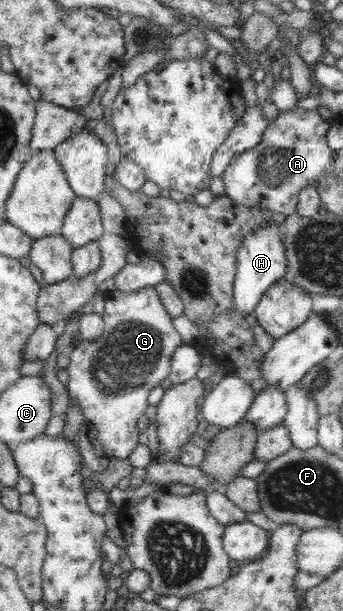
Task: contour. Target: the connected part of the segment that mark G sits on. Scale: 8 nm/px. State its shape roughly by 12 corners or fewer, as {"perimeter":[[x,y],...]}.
{"perimeter":[[153,286],[107,293],[69,353],[69,398],[128,459],[183,340]]}

